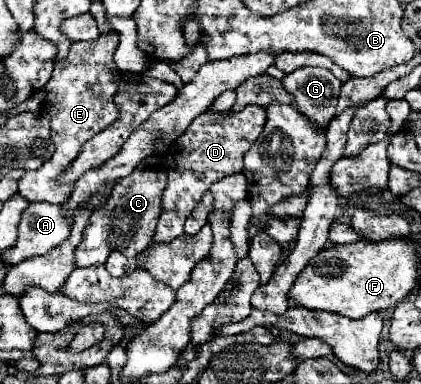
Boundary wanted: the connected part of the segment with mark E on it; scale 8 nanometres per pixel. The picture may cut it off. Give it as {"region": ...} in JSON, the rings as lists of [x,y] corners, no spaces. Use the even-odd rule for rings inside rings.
{"region":[[[101,35],[95,41],[75,41],[65,59],[55,63],[53,75],[45,89],[49,91],[45,99],[45,111],[51,117],[53,143],[55,153],[45,167],[37,171],[27,171],[19,183],[19,195],[25,195],[29,201],[49,201],[49,203],[65,203],[73,191],[73,187],[59,185],[59,173],[77,157],[83,143],[103,131],[107,125],[117,119],[117,107],[113,103],[113,95],[117,91],[117,81],[121,79],[121,71],[113,63],[113,53],[117,49],[119,35]]]}

